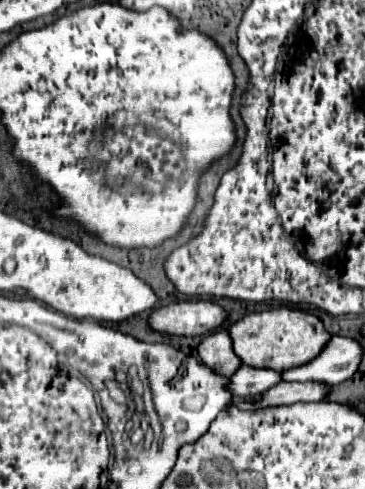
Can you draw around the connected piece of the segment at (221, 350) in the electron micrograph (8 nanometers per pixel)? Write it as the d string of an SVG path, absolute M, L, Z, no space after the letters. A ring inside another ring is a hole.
M226 330L214 332L210 336L206 336L200 344L198 344L198 356L200 360L216 374L222 376L232 376L238 366L242 364L240 358L234 354L232 346L230 346L230 336L226 334Z

